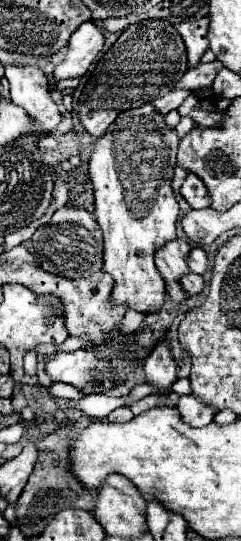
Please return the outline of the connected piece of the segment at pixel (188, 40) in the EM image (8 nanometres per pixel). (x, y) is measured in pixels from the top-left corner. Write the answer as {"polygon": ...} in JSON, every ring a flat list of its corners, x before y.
{"polygon":[[202,17,202,19,196,19,196,21,186,21,186,23,176,25,178,33,182,35,182,39,186,43,186,49,188,49,188,65,190,67,196,67,200,63,202,55,208,49,208,39,206,39,208,23,210,23,210,19,208,17]]}

